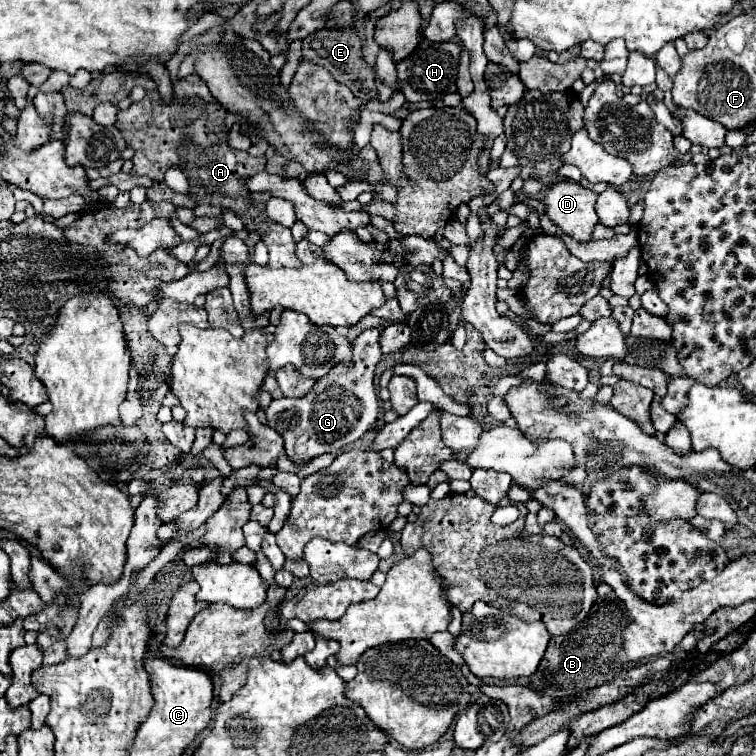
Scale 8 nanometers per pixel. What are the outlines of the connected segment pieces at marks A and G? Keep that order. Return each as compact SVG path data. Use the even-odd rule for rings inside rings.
M113 71L113 73L105 73L97 87L95 87L95 81L91 81L85 89L75 91L73 87L67 87L61 93L65 95L65 105L69 111L81 111L91 115L95 105L103 101L111 101L113 105L117 105L119 101L129 97L131 89L139 81L141 81L141 87L145 87L147 95L139 103L131 103L129 109L125 111L119 109L117 127L123 133L123 139L127 141L127 145L135 149L131 175L147 175L153 181L153 185L147 189L147 199L171 201L177 207L191 207L191 209L197 205L217 205L221 209L233 211L245 223L247 231L255 231L261 235L261 241L269 249L271 267L299 267L301 261L295 257L295 241L291 237L291 231L279 223L273 223L273 221L269 223L265 209L261 209L263 205L247 203L247 197L245 197L249 193L249 189L245 187L245 177L265 169L265 163L267 163L265 155L255 159L247 151L237 151L231 145L225 145L229 137L229 131L225 127L227 109L219 105L219 101L209 93L207 85L199 77L189 75L185 79L173 81L171 103L161 99L157 83L145 73L139 75L139 73ZM171 167L179 167L185 173L185 177L189 179L189 191L191 195L195 195L195 199L175 193L165 185L163 175Z
M373 327L363 331L353 341L353 351L355 365L351 371L345 371L345 365L339 363L331 369L331 373L321 377L305 397L273 399L265 409L267 425L285 437L285 451L291 461L305 463L317 455L339 451L363 437L363 433L375 425L379 415L379 399L373 387L373 371L383 355L379 345L379 329Z

